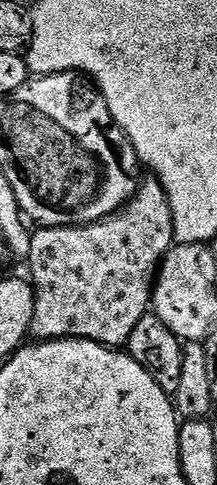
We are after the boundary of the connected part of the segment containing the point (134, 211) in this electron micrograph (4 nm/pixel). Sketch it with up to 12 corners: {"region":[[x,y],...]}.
{"region":[[161,180],[38,227],[30,337],[122,347],[175,244]]}

